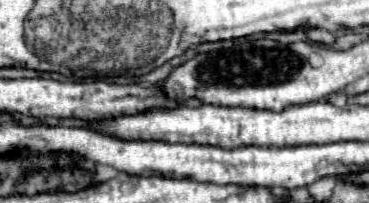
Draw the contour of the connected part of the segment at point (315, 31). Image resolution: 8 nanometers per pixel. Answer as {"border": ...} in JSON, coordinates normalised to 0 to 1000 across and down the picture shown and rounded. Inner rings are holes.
{"border":[[[840,133],[829,143],[829,172],[840,182],[840,202],[856,202],[856,212],[873,212],[873,222],[900,222],[905,212],[905,172],[883,143],[862,143],[862,133]]]}

